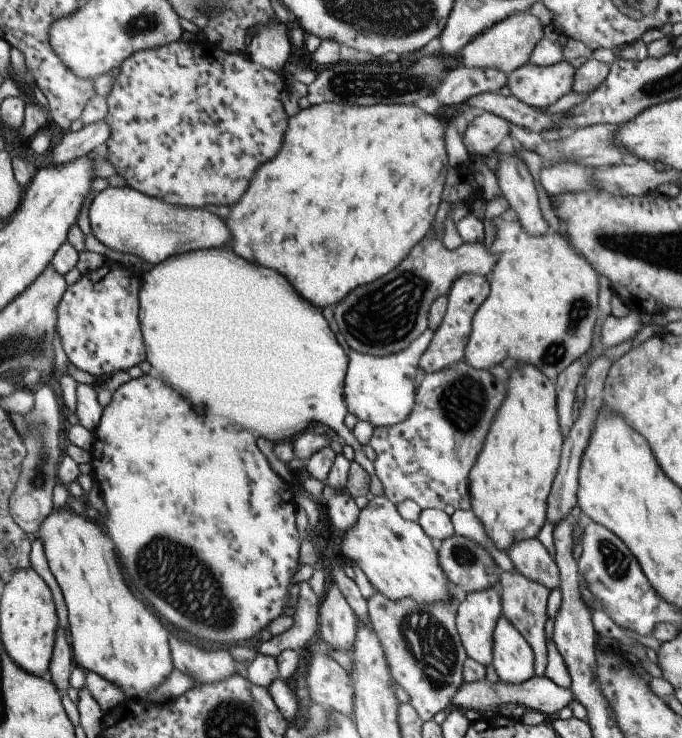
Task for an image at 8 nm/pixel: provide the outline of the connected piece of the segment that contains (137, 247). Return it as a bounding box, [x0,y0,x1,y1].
[88,187,229,265]

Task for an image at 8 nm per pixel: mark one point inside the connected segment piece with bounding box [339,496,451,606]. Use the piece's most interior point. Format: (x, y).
(396, 556)

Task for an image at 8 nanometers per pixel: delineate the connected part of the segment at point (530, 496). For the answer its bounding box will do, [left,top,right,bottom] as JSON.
[468,364,563,552]

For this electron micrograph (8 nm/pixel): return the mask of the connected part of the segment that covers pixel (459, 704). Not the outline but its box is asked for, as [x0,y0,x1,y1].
[449,674,575,717]

